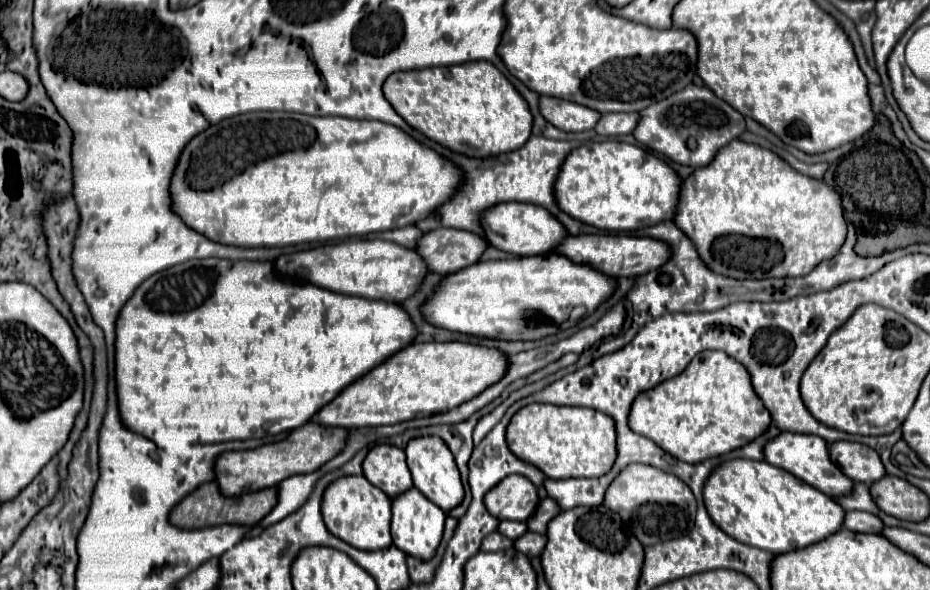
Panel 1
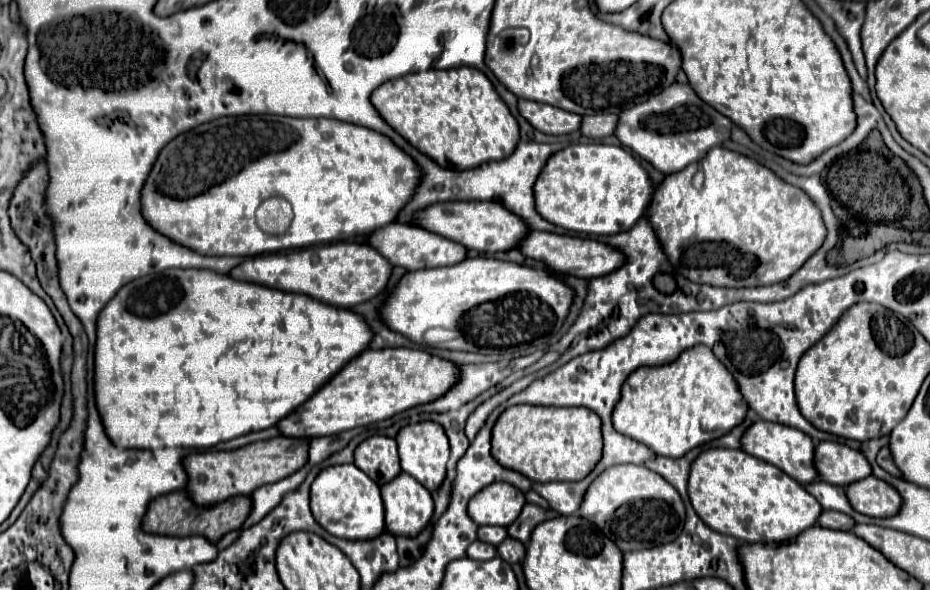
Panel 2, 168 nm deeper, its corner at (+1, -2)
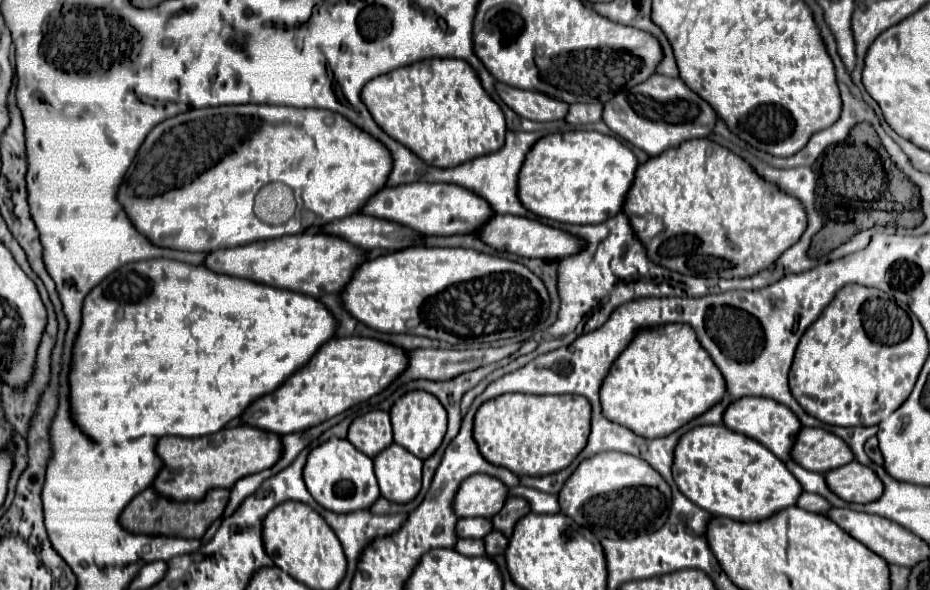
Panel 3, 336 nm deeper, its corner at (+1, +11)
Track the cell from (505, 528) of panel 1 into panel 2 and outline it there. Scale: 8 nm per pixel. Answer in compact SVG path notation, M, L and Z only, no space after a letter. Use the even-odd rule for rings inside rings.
M478 527L478 539L496 547L506 539L506 529L504 527Z

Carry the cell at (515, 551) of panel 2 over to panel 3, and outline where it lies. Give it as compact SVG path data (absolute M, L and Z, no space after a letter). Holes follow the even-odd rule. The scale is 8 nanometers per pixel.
M492 530L492 532L484 538L484 542L486 542L486 554L488 554L488 556L502 554L502 552L508 548L508 538L502 536L502 532L498 532L498 530Z

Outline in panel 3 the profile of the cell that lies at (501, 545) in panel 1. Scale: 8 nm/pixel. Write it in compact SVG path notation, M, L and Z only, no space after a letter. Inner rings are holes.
M460 538L458 542L456 542L456 546L454 548L458 548L462 554L466 554L466 556L482 556L482 554L486 554L486 548L484 548L484 540L480 540L480 538Z

